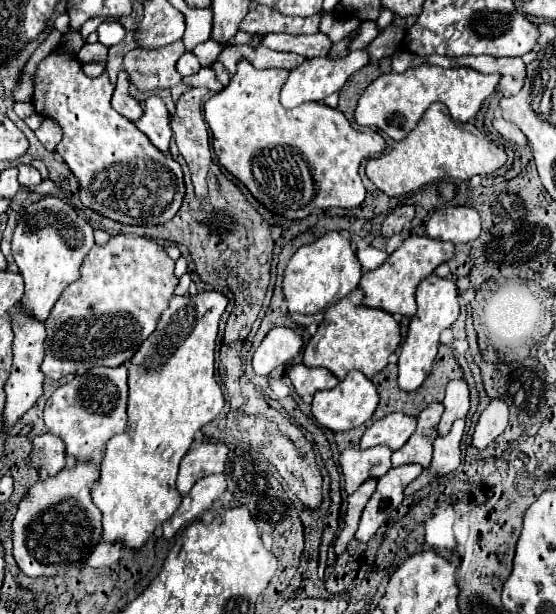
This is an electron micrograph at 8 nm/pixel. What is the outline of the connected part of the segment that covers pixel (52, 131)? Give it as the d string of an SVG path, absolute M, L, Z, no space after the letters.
M44 119L42 125L34 131L38 141L48 149L48 151L54 151L54 147L60 143L62 139L62 131L60 131L60 125L54 123L52 119Z

